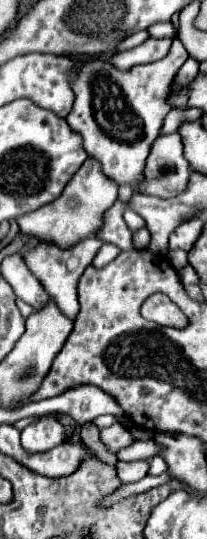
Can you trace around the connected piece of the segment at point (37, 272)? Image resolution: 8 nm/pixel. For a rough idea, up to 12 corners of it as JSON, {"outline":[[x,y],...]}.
{"outline":[[38,242],[22,252],[28,270],[70,320],[78,278],[102,244]]}

